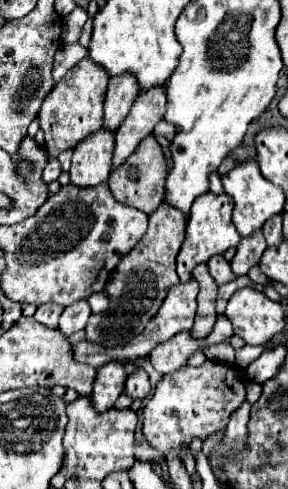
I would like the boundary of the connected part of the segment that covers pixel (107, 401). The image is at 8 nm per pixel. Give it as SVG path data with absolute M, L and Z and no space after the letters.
M108 362L102 368L98 368L96 380L94 380L94 390L90 394L90 400L94 402L98 412L106 412L116 404L116 398L124 390L126 382L126 370L122 362Z

